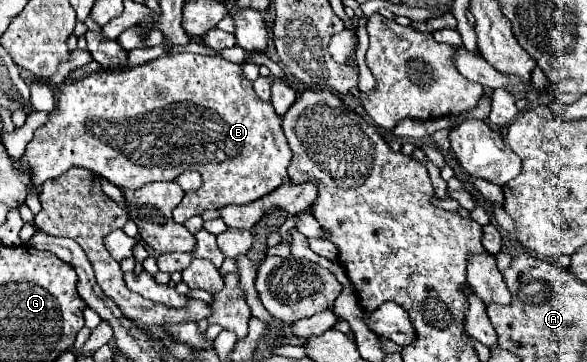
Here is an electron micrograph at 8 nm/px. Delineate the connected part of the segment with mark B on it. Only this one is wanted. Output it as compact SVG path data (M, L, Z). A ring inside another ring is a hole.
M178 53L178 55L166 55L166 57L158 57L154 61L148 61L144 65L132 67L132 69L122 69L122 71L98 71L98 73L90 73L78 81L74 81L72 85L66 85L60 89L60 103L56 107L56 111L52 113L52 117L48 119L46 125L42 125L40 129L36 129L34 139L28 143L22 161L22 167L26 169L26 173L30 175L34 185L42 185L42 181L54 179L62 173L66 173L70 167L84 167L94 171L96 175L108 179L110 183L118 185L118 187L128 187L128 189L138 189L144 183L150 181L174 181L182 171L198 171L204 179L202 189L196 189L192 193L186 193L183 198L183 205L178 205L172 213L172 217L176 223L184 223L188 217L192 215L200 215L204 209L220 209L222 205L244 205L250 201L256 201L264 195L268 195L270 191L274 191L278 185L282 185L282 181L286 179L286 167L290 163L292 151L286 143L286 137L282 133L280 127L280 117L276 115L274 107L270 103L264 103L256 97L252 83L242 75L242 67L238 63L230 63L222 57L210 57L210 55L198 55L198 53Z

